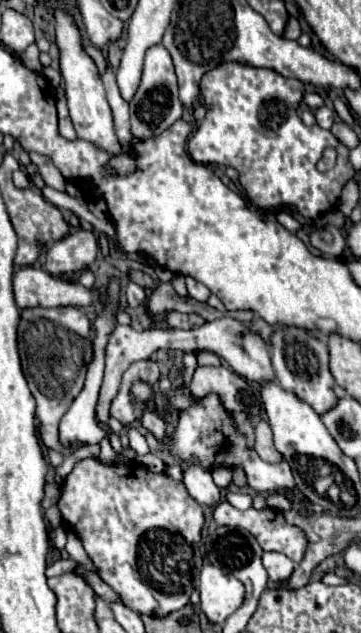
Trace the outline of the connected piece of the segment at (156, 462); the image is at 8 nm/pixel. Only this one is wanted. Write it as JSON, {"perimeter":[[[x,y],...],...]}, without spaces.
{"perimeter":[[[148,453],[145,456],[136,456],[134,460],[154,473],[163,472],[166,467],[165,463],[152,453]]]}

